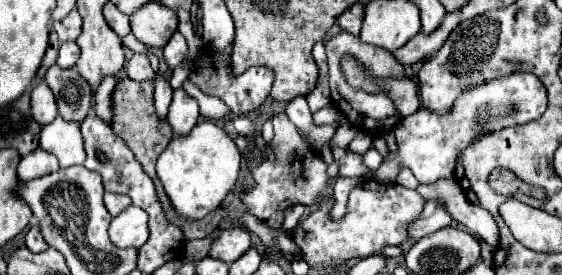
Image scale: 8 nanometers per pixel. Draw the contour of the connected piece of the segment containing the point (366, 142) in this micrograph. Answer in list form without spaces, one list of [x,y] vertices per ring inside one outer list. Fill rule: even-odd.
[[[358,131],[352,143],[348,145],[348,149],[354,153],[366,153],[370,147],[372,147],[372,137],[366,131]]]

